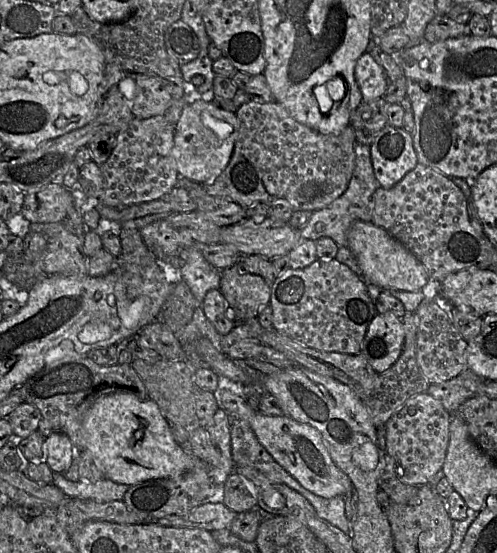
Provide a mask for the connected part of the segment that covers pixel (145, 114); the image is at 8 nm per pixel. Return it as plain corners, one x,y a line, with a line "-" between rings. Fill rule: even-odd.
138,75
131,107
134,118
147,119
164,114
171,104
171,98
161,78

